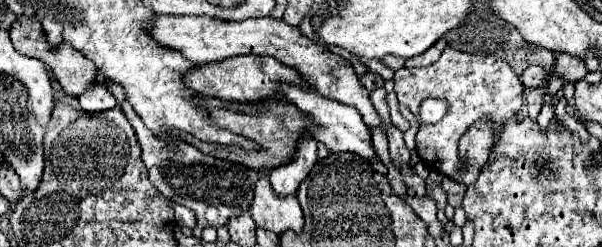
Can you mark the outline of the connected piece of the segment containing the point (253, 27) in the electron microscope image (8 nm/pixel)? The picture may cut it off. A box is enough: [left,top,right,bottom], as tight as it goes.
[150,16,384,130]

